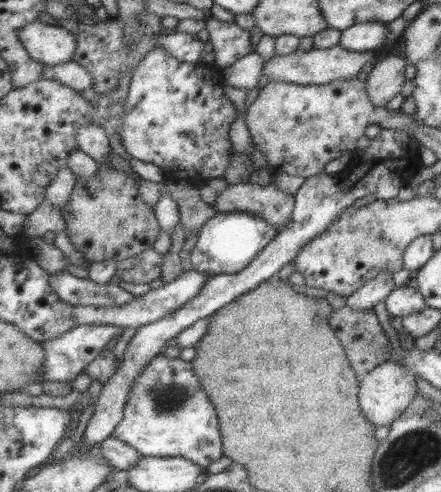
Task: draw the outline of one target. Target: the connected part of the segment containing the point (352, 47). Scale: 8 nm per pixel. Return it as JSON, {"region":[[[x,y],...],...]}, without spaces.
{"region":[[[355,23],[341,32],[338,46],[348,52],[364,53],[386,44],[386,23]]]}

